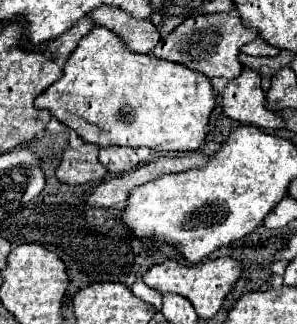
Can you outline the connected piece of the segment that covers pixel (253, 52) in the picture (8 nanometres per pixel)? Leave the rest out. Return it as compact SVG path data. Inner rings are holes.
M255 38L253 42L245 44L241 48L243 54L249 54L249 56L277 56L279 50L275 46L267 46L267 42L263 42L261 38Z

